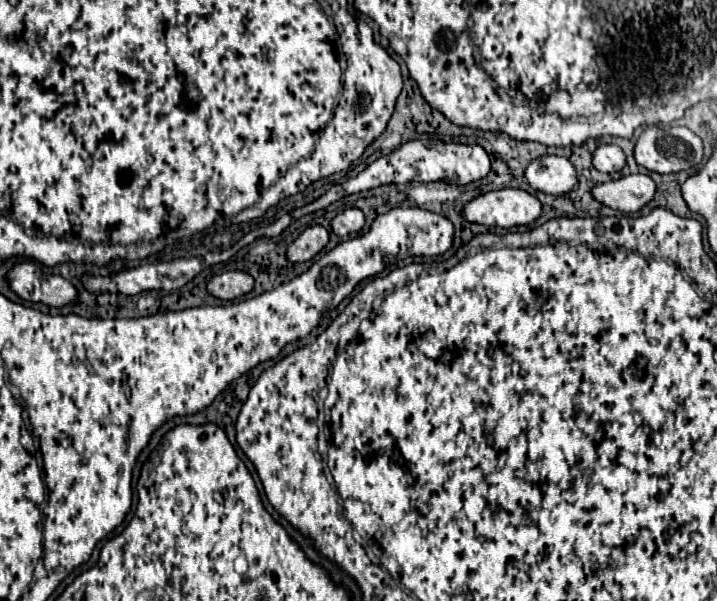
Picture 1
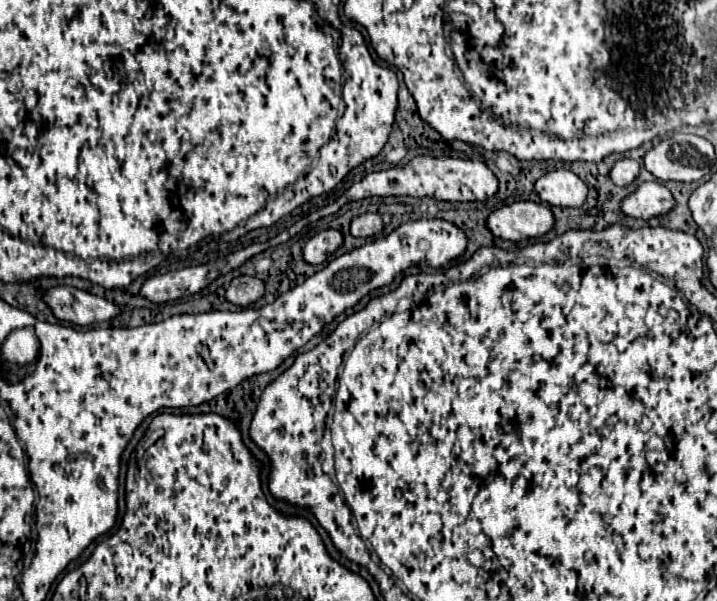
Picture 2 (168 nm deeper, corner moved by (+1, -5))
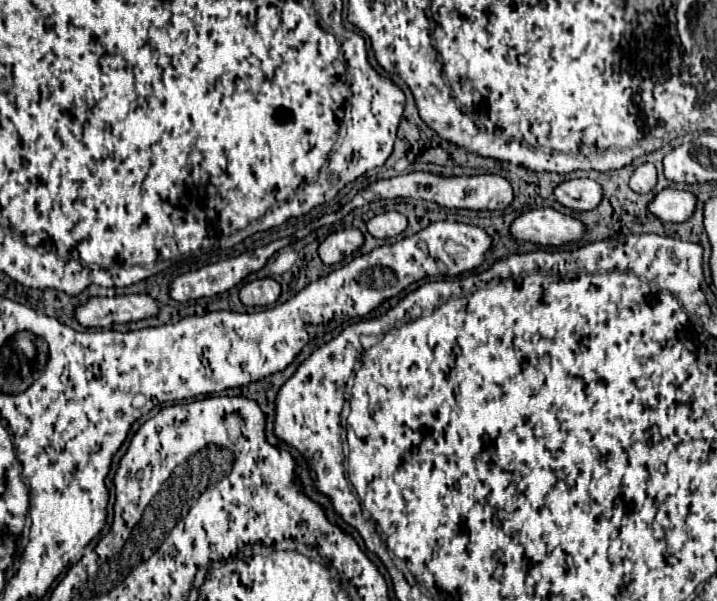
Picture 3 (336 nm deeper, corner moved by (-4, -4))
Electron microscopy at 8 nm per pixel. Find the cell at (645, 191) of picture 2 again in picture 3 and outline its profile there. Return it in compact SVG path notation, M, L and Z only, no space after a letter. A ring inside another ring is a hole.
M664 188L648 204L650 214L664 222L686 222L694 212L696 198L692 192Z

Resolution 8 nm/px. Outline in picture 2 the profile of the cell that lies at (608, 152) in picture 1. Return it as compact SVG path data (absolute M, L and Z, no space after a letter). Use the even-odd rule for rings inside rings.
M633 159L617 161L615 167L613 167L613 183L619 185L619 187L631 185L637 175L639 175L639 163L633 161Z

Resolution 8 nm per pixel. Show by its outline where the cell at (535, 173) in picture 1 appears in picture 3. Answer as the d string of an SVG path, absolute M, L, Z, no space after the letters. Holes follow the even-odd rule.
M590 178L564 180L554 188L554 196L570 210L594 210L602 200L602 186Z

